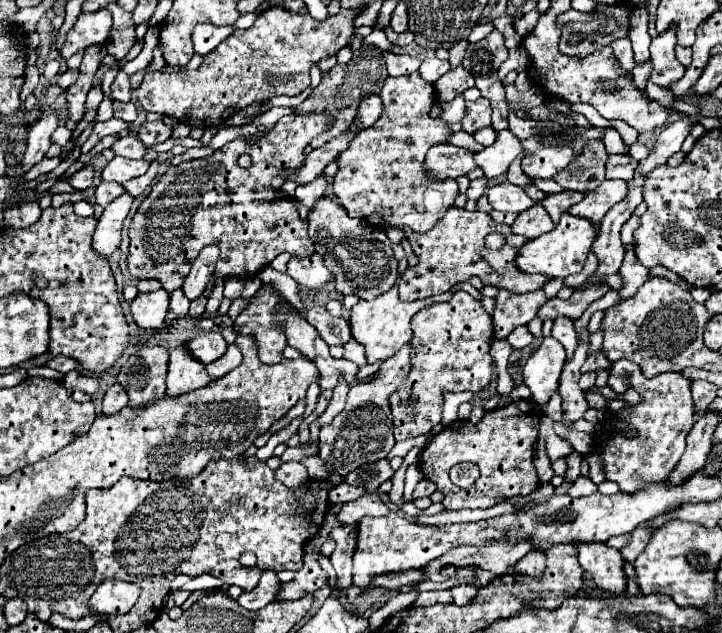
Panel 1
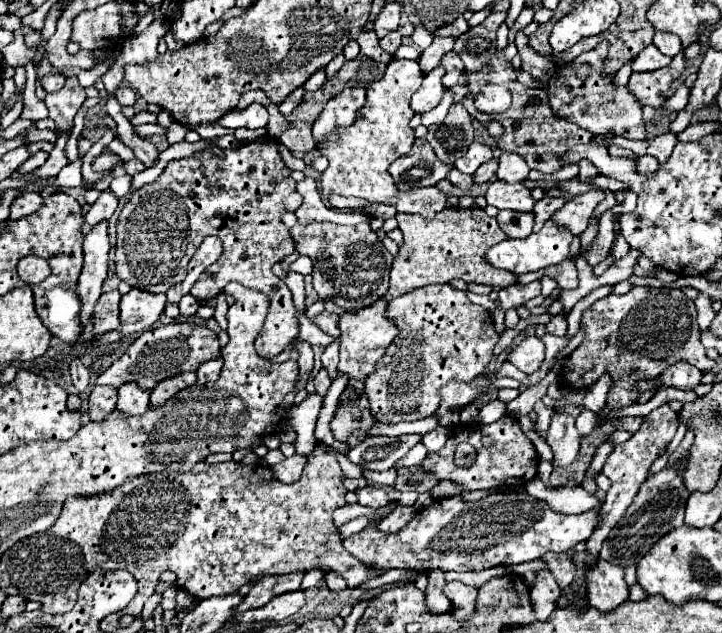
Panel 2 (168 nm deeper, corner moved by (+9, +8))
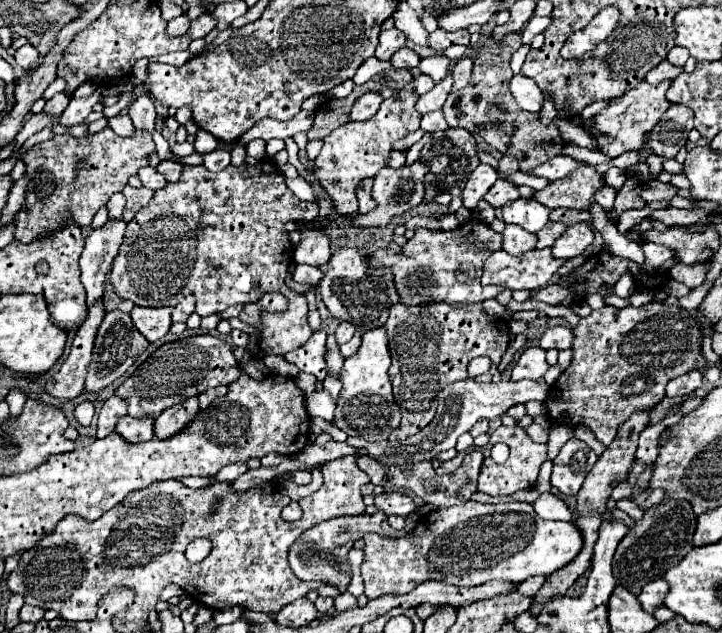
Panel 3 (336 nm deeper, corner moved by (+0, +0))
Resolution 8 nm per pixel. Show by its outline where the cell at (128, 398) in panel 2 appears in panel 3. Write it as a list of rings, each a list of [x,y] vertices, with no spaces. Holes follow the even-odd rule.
[[[122,417],[116,423],[114,429],[118,435],[122,435],[124,441],[128,443],[140,443],[140,441],[150,441],[154,437],[154,421],[150,421],[148,417],[144,419],[132,419],[132,417]]]

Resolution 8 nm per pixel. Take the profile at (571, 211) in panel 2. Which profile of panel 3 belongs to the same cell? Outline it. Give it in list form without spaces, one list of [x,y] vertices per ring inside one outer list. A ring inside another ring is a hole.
[[[578,223],[566,229],[566,233],[552,245],[552,255],[556,259],[572,259],[584,253],[584,249],[592,243],[594,233],[588,229],[586,223]]]

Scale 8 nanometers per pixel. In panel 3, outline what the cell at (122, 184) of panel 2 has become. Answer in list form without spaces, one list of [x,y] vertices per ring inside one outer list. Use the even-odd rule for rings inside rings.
[[[122,193],[112,195],[110,201],[106,203],[106,207],[108,207],[108,217],[110,217],[110,219],[120,219],[122,209],[124,209],[124,195],[122,195]]]

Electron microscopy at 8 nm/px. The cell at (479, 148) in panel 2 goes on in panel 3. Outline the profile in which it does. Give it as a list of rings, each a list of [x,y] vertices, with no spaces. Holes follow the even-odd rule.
[[[480,163],[474,169],[474,173],[470,175],[470,179],[462,191],[462,205],[470,211],[476,209],[478,201],[488,193],[488,189],[496,183],[496,179],[498,179],[498,173],[490,165]]]

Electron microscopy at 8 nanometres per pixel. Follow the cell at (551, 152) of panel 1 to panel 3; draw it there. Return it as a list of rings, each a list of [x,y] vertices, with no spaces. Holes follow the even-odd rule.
[[[498,179],[498,181],[490,187],[490,191],[486,193],[484,199],[490,203],[490,207],[500,209],[500,207],[504,207],[506,203],[516,201],[518,197],[520,197],[520,193],[516,191],[516,185],[514,185],[514,183],[504,181],[504,179]]]

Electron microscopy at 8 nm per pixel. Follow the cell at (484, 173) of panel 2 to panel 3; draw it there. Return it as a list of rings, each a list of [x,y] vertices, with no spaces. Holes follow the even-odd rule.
[[[504,155],[504,157],[500,159],[498,169],[500,169],[500,173],[504,173],[504,175],[512,175],[512,173],[518,171],[518,161],[516,161],[512,155]]]

